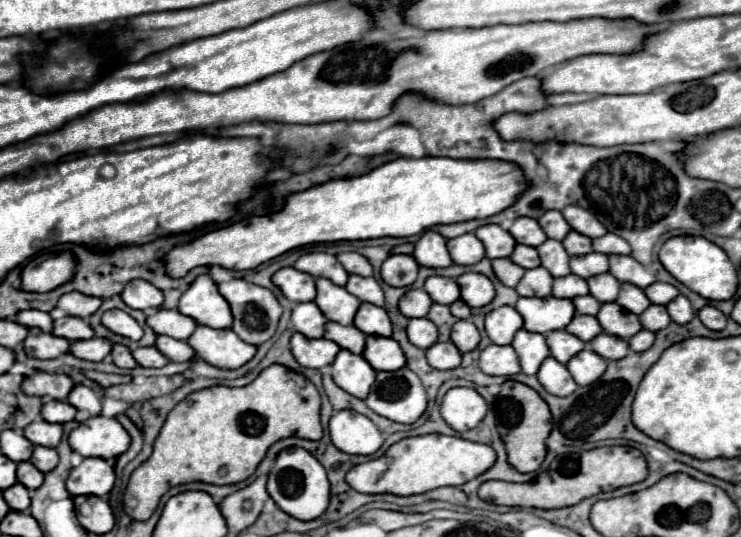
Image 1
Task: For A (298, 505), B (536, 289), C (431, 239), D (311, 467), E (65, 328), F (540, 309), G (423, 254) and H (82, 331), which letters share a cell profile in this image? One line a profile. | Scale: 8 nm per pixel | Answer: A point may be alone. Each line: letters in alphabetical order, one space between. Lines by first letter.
A D
B
C G
E H
F

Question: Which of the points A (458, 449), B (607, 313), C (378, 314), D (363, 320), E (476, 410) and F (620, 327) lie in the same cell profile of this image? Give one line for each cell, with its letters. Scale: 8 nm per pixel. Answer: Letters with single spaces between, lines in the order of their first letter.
A
B F
C D
E

